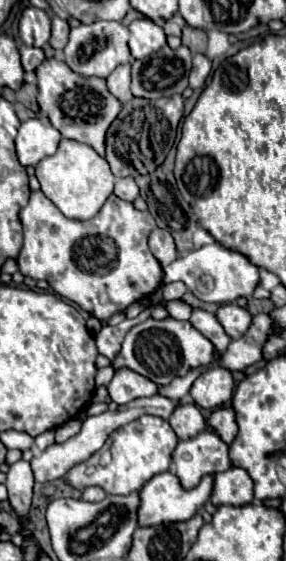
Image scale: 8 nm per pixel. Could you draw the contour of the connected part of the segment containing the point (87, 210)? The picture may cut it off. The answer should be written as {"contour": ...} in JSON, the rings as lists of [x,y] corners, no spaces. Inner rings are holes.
{"contour":[[[62,139],[58,151],[36,165],[36,179],[40,181],[42,193],[70,219],[94,217],[114,189],[114,175],[106,159],[94,153],[88,145],[72,139]]]}

